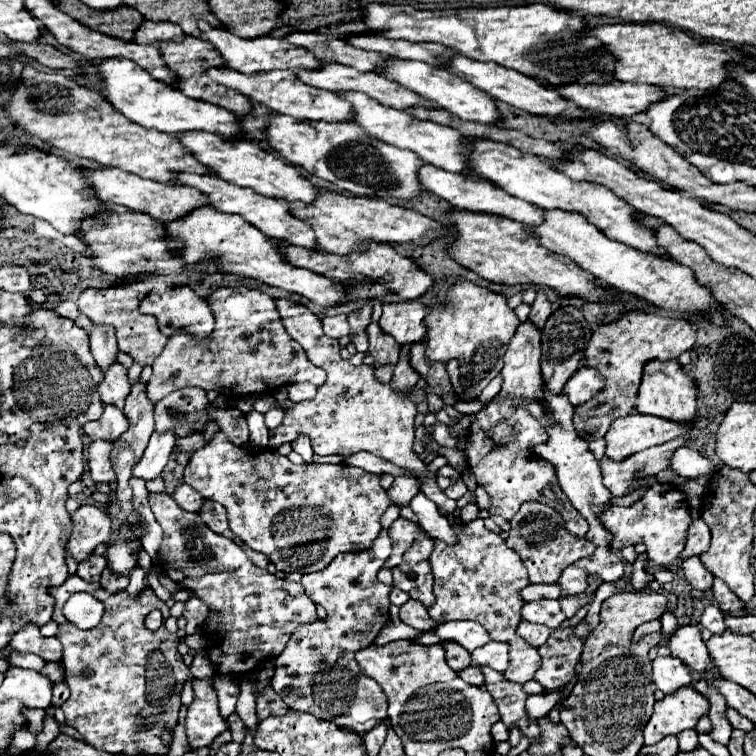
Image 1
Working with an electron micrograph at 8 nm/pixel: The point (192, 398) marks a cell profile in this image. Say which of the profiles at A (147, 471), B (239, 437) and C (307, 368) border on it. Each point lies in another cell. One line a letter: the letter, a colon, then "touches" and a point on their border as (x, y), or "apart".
A: touches (167, 431)
B: touches (207, 413)
C: touches (180, 389)

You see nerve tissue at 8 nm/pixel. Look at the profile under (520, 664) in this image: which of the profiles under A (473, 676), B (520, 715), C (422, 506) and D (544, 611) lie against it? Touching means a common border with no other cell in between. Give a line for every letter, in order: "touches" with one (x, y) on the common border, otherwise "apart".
A: apart
B: touches (507, 678)
C: touches (448, 543)
D: touches (519, 611)

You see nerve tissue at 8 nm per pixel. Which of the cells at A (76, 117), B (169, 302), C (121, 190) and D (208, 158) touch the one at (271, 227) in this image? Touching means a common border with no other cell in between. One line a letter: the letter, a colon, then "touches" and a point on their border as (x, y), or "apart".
A: touches (193, 173)
B: apart
C: touches (197, 189)
D: touches (251, 189)

